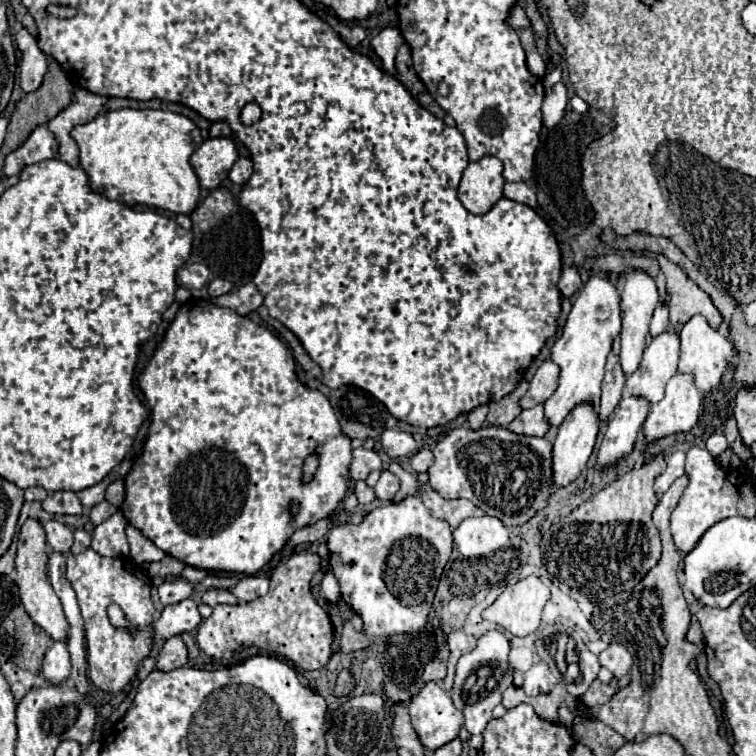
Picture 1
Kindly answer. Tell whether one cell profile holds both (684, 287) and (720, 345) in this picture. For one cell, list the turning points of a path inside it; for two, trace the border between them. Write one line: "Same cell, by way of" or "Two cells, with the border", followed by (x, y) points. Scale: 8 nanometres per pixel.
Two cells, with the border (684, 324), (686, 324), (686, 322), (689, 322), (694, 316), (702, 315), (708, 321), (708, 324), (711, 324), (712, 328), (717, 329)

